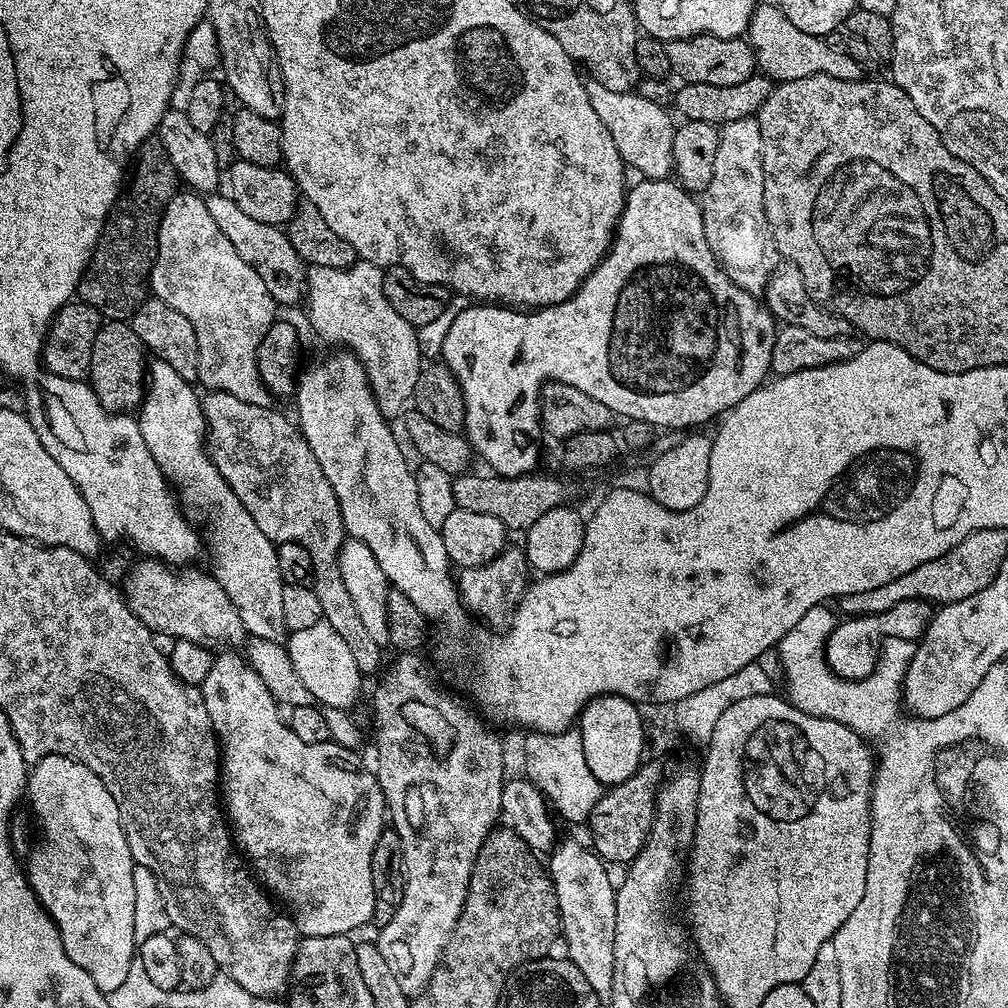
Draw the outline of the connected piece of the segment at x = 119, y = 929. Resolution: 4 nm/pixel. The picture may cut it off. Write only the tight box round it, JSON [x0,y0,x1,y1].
[26,754,138,994]

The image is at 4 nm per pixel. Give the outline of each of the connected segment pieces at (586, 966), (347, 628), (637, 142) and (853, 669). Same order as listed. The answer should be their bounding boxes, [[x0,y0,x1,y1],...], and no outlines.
[[546,839,617,1002],[203,391,382,674],[584,79,676,180],[824,600,930,680]]

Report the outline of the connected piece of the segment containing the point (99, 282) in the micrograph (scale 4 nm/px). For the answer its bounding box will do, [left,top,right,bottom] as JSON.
[76,139,178,321]

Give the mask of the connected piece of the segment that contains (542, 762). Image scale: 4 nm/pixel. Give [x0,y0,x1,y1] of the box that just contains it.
[524,731,602,825]

